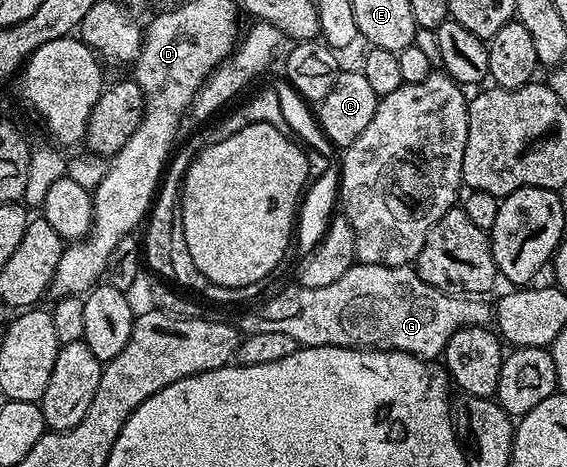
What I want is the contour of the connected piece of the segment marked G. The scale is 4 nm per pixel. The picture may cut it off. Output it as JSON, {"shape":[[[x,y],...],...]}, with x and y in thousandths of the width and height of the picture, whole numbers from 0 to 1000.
{"shape":[[[626,563],[616,578],[608,578],[608,587],[601,587],[601,595],[594,595],[594,604],[586,604],[582,612],[559,612],[557,617],[529,617],[526,612],[515,612],[515,617],[499,617],[494,621],[487,634],[478,634],[473,638],[466,651],[457,651],[451,660],[443,660],[437,664],[436,670],[430,672],[423,685],[418,685],[418,700],[423,713],[429,715],[441,715],[446,711],[459,711],[460,715],[510,715],[510,724],[517,724],[519,728],[527,734],[531,741],[540,741],[550,745],[552,741],[601,741],[603,745],[665,745],[670,754],[720,754],[721,758],[728,758],[730,762],[743,764],[744,771],[760,775],[765,773],[769,767],[780,764],[781,752],[785,749],[785,741],[792,732],[792,724],[799,724],[799,715],[806,715],[806,707],[813,707],[815,702],[825,702],[827,698],[834,698],[840,694],[841,698],[848,698],[850,702],[861,700],[868,692],[869,685],[869,660],[868,653],[862,649],[857,651],[857,640],[847,638],[843,632],[838,630],[790,630],[776,621],[776,617],[765,617],[764,612],[757,612],[744,595],[739,593],[737,580],[730,572],[725,570],[686,570],[684,565],[637,565]]]}

